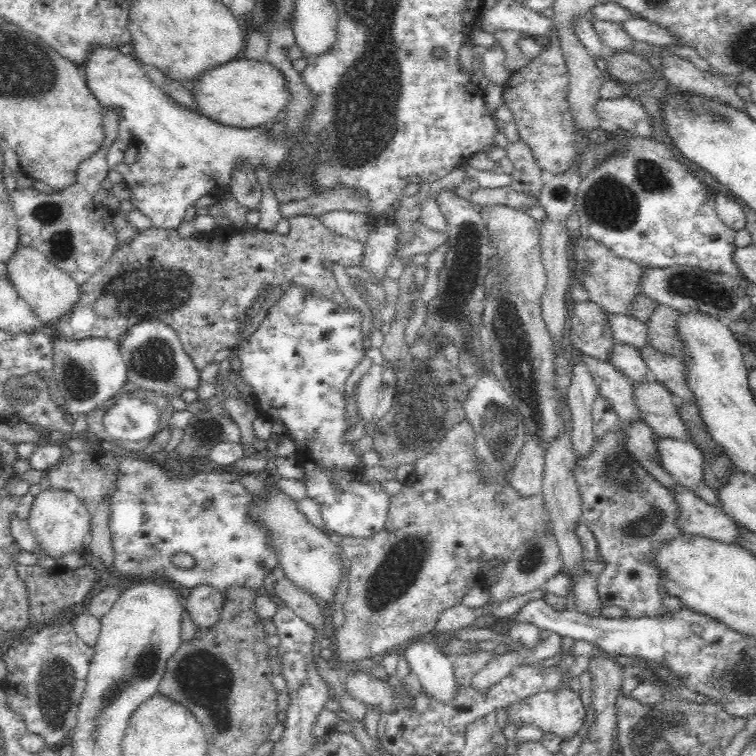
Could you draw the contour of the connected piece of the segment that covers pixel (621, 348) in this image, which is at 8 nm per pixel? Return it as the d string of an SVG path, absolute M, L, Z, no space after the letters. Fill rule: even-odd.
M615 343L610 351L612 351L612 354L608 356L608 362L616 366L622 374L626 375L636 385L645 383L652 378L642 353L636 347Z

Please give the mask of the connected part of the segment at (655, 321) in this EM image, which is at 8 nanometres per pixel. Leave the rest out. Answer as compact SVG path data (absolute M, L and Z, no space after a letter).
M658 306L650 322L646 323L650 331L650 344L660 352L686 359L686 343L678 331L681 313L674 308Z

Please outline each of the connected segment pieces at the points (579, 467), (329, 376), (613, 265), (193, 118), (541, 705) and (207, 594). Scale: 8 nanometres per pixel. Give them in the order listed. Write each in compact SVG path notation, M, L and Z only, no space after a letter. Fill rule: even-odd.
M619 424L615 429L605 432L605 435L600 437L594 437L592 444L590 445L590 452L588 456L575 456L574 468L572 469L574 480L576 481L576 490L580 495L581 500L581 520L590 529L593 539L596 540L597 561L603 562L605 569L601 570L596 577L596 590L598 598L604 607L616 607L623 612L624 617L628 618L644 618L644 616L650 616L652 618L660 618L660 616L668 616L668 609L662 601L665 593L660 586L660 576L662 571L658 568L658 564L654 561L654 552L662 546L662 544L668 544L670 538L676 538L680 536L681 530L678 525L678 499L676 495L669 488L662 486L656 477L648 473L648 469L644 468L642 464L630 453L630 450L626 447L626 429Z
M292 285L284 288L284 293L278 298L278 301L267 311L267 314L262 320L261 324L257 327L257 330L251 334L247 339L243 340L240 345L240 350L236 356L240 361L239 371L236 372L237 378L239 378L246 386L252 388L253 405L252 407L257 410L258 415L265 417L268 420L280 420L287 428L287 434L292 438L297 447L297 453L294 455L295 462L301 468L303 472L303 478L301 479L306 486L306 492L308 498L315 500L318 503L321 517L325 522L325 528L332 530L332 532L338 532L344 537L352 538L370 538L377 532L380 532L384 528L386 518L388 516L388 508L390 508L391 496L384 491L381 482L369 483L364 478L364 463L363 456L360 452L357 452L354 442L348 441L344 436L350 432L350 423L346 421L346 380L350 378L352 370L358 366L362 356L365 355L362 351L362 333L360 332L360 326L364 323L364 316L362 312L355 306L341 306L332 299L328 299L324 296L324 293L316 291L312 288L301 287L300 285Z
M574 234L572 239L572 270L573 270L573 280L578 280L588 291L590 295L591 302L598 304L606 313L612 315L630 315L632 306L634 305L634 300L636 296L642 294L642 289L640 288L640 282L642 282L642 272L644 269L635 262L628 260L626 258L618 257L614 252L611 252L604 244L597 242L592 239L584 239L583 237ZM584 260L588 261L592 265L592 274L590 276L584 276L583 264Z
M98 43L89 48L87 57L80 67L88 90L96 97L100 106L119 113L118 134L105 152L108 167L110 171L120 174L123 184L130 192L132 206L148 217L154 228L178 231L179 226L185 221L188 208L202 196L208 194L217 196L219 193L229 192L230 176L234 170L234 163L238 161L252 161L255 168L257 164L263 162L272 173L276 172L276 168L280 168L279 164L287 155L289 147L289 140L285 136L270 141L268 129L261 132L259 127L234 128L217 123L203 114L196 114L180 106L154 84L141 65L134 54L124 54L118 47L108 47ZM130 148L136 150L136 159L134 164L128 165L124 162L124 156Z
M552 690L530 696L518 703L508 706L510 719L518 726L533 723L545 733L554 733L564 738L572 738L585 715L580 694L565 690Z
M197 584L190 589L186 607L190 617L200 629L213 625L223 610L224 595L222 591L209 584Z

